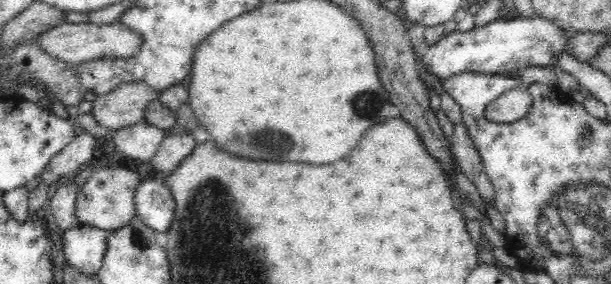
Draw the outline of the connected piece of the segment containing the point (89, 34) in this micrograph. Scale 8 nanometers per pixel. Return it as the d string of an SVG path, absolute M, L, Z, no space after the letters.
M60 23L52 28L36 34L34 43L42 51L52 55L69 66L80 65L88 61L104 59L104 56L113 56L114 59L130 59L134 56L142 44L138 33L118 23L96 25L96 23Z

